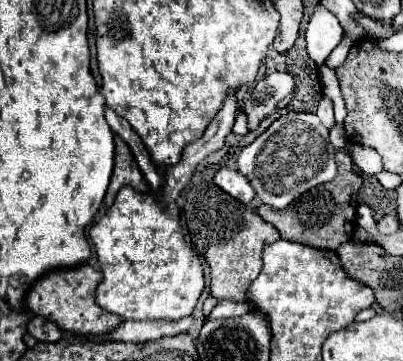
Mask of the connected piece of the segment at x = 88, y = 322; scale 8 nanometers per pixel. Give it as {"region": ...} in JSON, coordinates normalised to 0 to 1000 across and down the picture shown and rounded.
{"region":[[[201,734],[201,740],[171,745],[171,751],[117,756],[97,778],[87,778],[82,801],[62,823],[62,839],[67,839],[67,850],[77,850],[77,861],[87,873],[117,878],[136,900],[146,900],[146,911],[156,911],[156,917],[191,922],[206,934],[266,928],[266,922],[285,917],[305,884],[290,873],[275,873],[270,861],[251,856],[236,839],[236,806],[251,778],[256,778],[251,756],[236,751],[226,734]]]}

